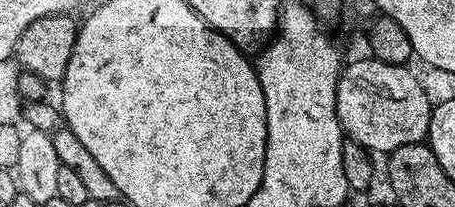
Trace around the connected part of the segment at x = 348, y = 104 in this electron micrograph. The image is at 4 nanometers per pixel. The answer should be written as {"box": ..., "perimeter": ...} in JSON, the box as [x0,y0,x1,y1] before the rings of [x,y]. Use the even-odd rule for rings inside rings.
{"box":[336,56,432,156],"perimeter":[[[373,56],[345,67],[336,88],[336,112],[342,133],[375,155],[388,156],[404,144],[426,142],[432,105],[406,66],[384,64]]]}

